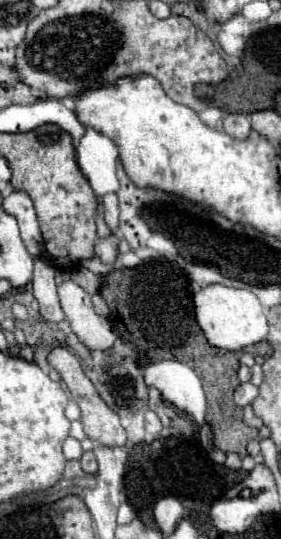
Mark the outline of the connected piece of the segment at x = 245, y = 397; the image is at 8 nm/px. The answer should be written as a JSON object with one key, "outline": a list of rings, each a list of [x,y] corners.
{"outline":[[[252,382],[238,384],[238,386],[236,386],[236,390],[234,390],[234,404],[244,408],[244,406],[252,404],[256,396],[258,396],[258,388],[256,388]]]}

